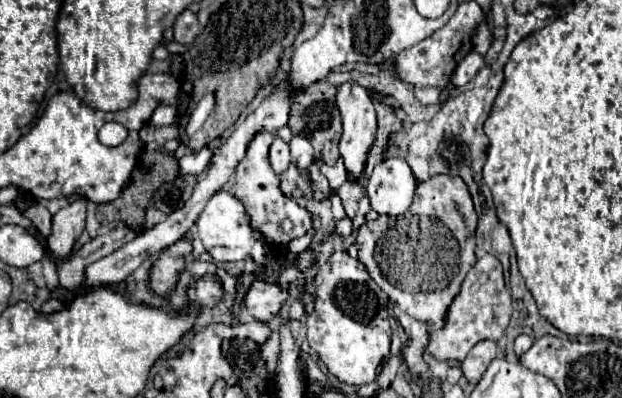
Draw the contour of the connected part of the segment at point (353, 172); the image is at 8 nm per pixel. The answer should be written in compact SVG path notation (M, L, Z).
M346 81L346 83L338 85L336 89L338 89L338 103L336 105L340 109L342 125L344 125L344 133L342 133L342 139L340 139L340 155L342 155L344 163L346 163L350 179L356 179L360 175L360 171L364 169L368 151L370 151L370 147L374 143L374 135L376 135L376 111L374 111L370 95L356 81Z

